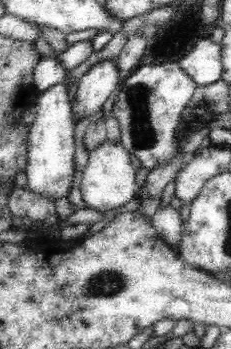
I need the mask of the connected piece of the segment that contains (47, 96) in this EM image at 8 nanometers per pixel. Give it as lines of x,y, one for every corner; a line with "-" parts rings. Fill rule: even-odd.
65,81
47,87
36,99
36,117
29,126
27,138
27,188
51,201
64,197
71,190
74,181
75,138
73,117
74,104
68,93

